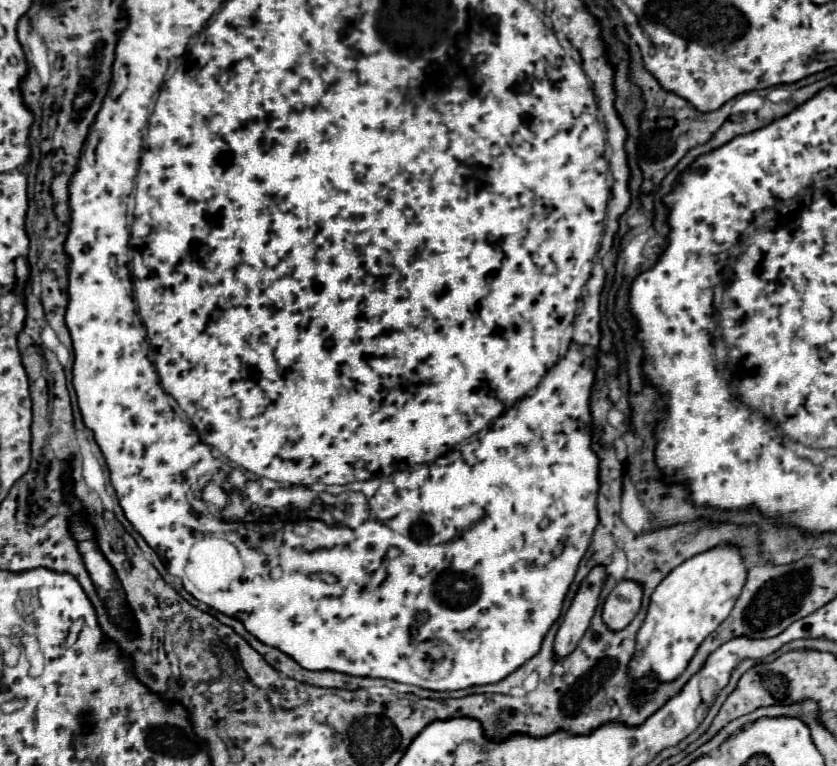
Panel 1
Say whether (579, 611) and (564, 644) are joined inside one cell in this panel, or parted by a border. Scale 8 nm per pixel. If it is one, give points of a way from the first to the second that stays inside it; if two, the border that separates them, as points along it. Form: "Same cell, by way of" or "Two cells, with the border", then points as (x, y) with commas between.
Same cell, by way of (564, 643)

